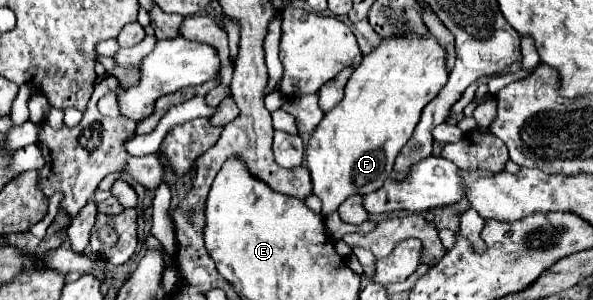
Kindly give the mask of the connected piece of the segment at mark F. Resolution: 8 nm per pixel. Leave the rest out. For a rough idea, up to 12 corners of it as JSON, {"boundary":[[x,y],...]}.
{"boundary":[[431,32],[383,38],[307,144],[323,216],[383,186],[449,78]]}

